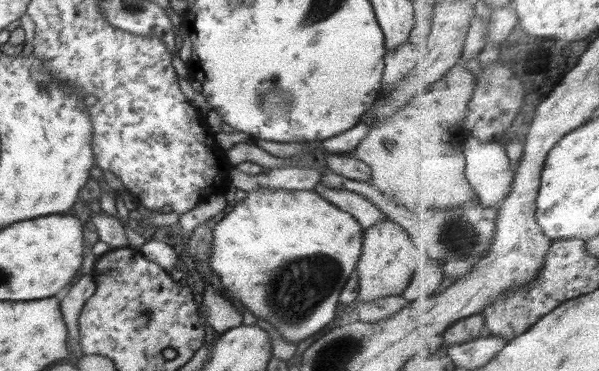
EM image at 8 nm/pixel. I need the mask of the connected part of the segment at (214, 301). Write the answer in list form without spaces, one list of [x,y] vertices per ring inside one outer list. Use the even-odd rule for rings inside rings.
[[[206,284],[203,294],[203,304],[208,316],[208,324],[220,335],[230,328],[243,324],[242,315],[228,300],[226,295],[218,292],[212,286]]]

